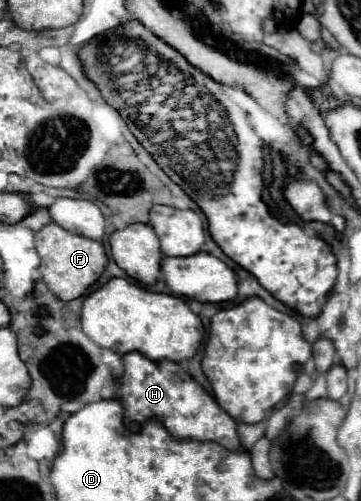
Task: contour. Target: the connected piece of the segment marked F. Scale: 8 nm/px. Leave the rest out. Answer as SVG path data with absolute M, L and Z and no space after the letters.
M46 224L42 230L36 232L36 250L40 254L40 276L46 282L48 290L56 294L60 300L74 300L80 298L90 284L102 274L108 258L104 246L98 240L72 234L58 224Z

